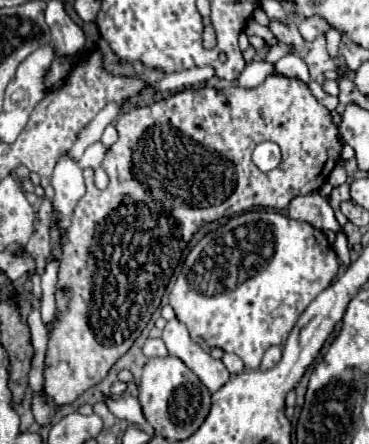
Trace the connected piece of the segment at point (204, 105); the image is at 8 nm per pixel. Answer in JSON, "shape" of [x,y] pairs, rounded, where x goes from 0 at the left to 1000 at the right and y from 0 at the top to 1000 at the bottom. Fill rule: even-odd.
{"shape":[[[726,169],[721,182],[699,196],[683,200],[661,200],[650,191],[629,191],[612,196],[602,205],[580,200],[580,196],[537,196],[537,200],[499,200],[477,214],[461,214],[455,223],[439,223],[407,241],[369,241],[347,255],[336,255],[320,277],[320,318],[293,336],[282,363],[276,363],[276,381],[293,390],[298,399],[298,417],[271,430],[255,417],[255,385],[249,381],[228,381],[228,408],[233,408],[233,439],[211,453],[206,471],[201,471],[201,489],[195,489],[195,507],[179,525],[179,552],[173,552],[173,570],[168,570],[168,588],[163,588],[163,610],[157,610],[157,637],[152,637],[152,723],[141,727],[141,745],[136,745],[136,768],[130,768],[130,795],[125,795],[125,818],[119,818],[119,890],[130,894],[130,903],[146,917],[168,917],[168,912],[190,912],[211,890],[222,890],[233,876],[266,867],[293,836],[304,831],[304,822],[358,782],[358,773],[369,768],[369,759],[385,750],[385,718],[390,727],[407,723],[412,705],[428,696],[439,660],[450,651],[450,637],[466,624],[466,597],[461,583],[466,579],[493,579],[493,565],[504,561],[509,543],[520,538],[520,529],[569,498],[585,498],[596,489],[629,489],[640,480],[672,475],[678,466],[748,466],[748,471],[770,471],[780,466],[780,457],[802,444],[802,439],[829,439],[846,430],[862,430],[878,408],[889,403],[894,385],[905,381],[927,327],[916,318],[916,295],[905,286],[905,277],[894,273],[894,255],[889,245],[862,232],[862,223],[846,214],[840,196],[797,173],[775,173],[775,169]],[[710,318],[737,318],[748,327],[759,327],[764,336],[764,367],[759,376],[715,390],[705,385],[688,367],[683,367],[683,340],[699,322]]]}

